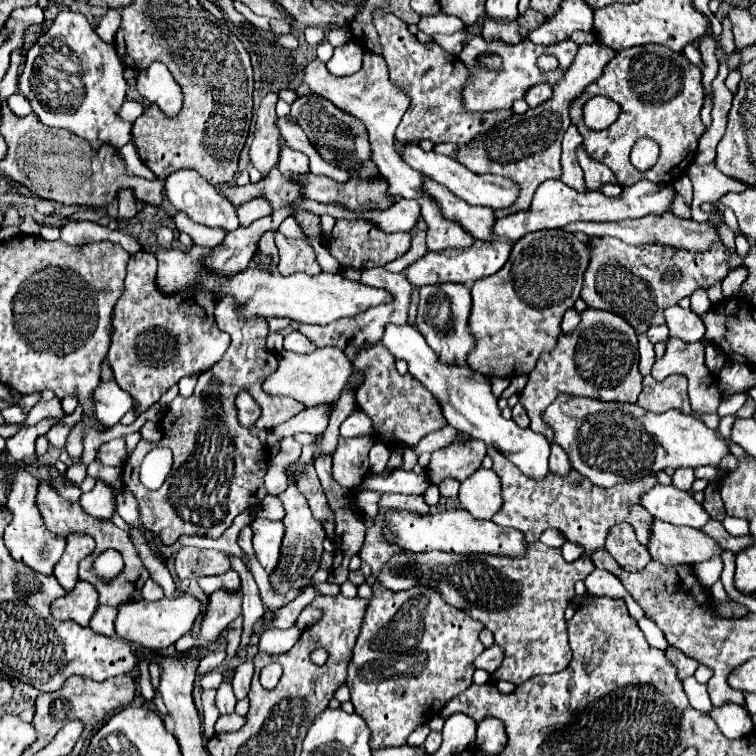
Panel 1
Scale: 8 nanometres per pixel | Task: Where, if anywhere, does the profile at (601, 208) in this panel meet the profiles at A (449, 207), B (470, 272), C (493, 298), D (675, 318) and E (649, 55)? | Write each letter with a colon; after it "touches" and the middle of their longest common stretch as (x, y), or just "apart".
A: touches (494, 230)
B: touches (504, 239)
C: touches (535, 231)
D: apart
E: touches (649, 180)

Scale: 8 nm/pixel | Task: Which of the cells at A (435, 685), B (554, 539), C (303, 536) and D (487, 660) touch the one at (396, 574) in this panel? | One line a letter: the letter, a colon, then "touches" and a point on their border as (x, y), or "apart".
A: touches (439, 594)
B: touches (548, 545)
C: apart
D: touches (502, 656)

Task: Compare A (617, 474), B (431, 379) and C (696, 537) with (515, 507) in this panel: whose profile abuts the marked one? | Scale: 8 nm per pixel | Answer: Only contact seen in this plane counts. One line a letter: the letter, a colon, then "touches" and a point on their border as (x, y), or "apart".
A: touches (608, 486)
B: touches (516, 466)
C: touches (651, 532)

